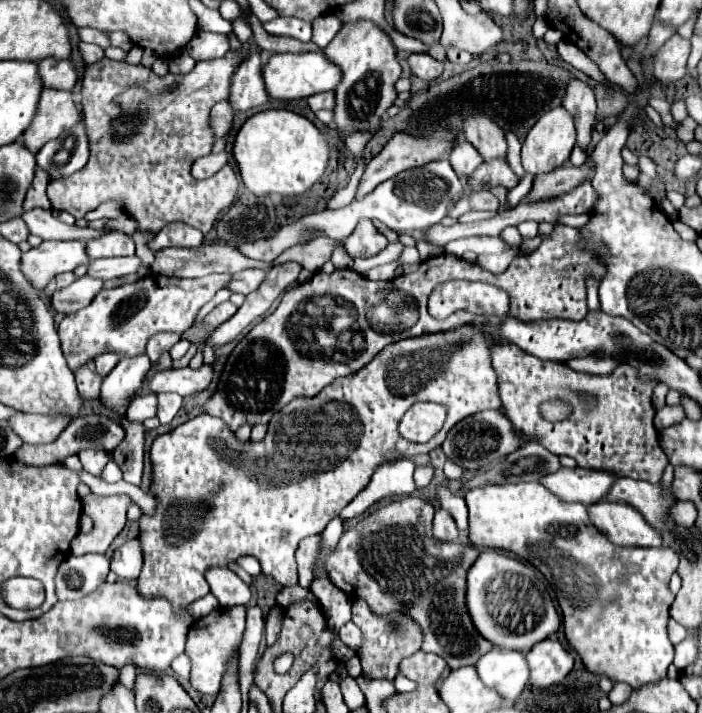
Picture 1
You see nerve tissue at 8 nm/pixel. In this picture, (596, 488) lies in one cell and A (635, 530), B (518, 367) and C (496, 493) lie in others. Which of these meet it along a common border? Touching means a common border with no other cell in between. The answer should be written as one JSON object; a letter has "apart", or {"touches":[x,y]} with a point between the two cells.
{"A":{"touches":[597,502]},"B":{"touches":[600,468]},"C":{"touches":[561,498]}}

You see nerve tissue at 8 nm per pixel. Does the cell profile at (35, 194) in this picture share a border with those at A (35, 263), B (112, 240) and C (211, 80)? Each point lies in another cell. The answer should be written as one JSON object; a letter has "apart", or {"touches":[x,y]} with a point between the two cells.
{"A":"apart","B":"apart","C":{"touches":[48,197]}}

